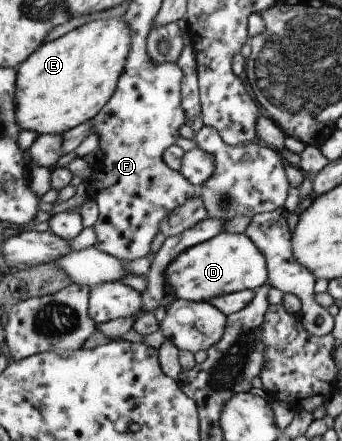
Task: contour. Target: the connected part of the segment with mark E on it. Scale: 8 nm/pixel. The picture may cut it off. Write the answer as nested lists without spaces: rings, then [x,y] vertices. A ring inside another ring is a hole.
[[[123,17],[88,22],[42,44],[17,71],[18,125],[39,136],[60,135],[96,116],[114,93],[129,45]]]

